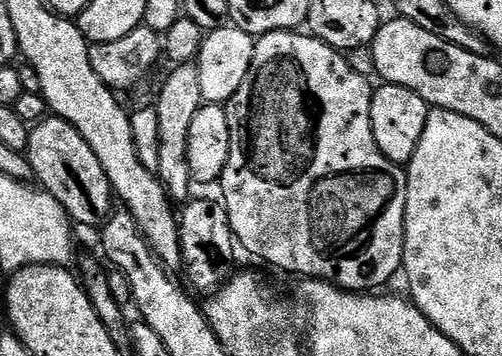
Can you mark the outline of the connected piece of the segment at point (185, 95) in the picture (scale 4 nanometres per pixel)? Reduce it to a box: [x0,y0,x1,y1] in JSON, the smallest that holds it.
[155,65,203,203]

